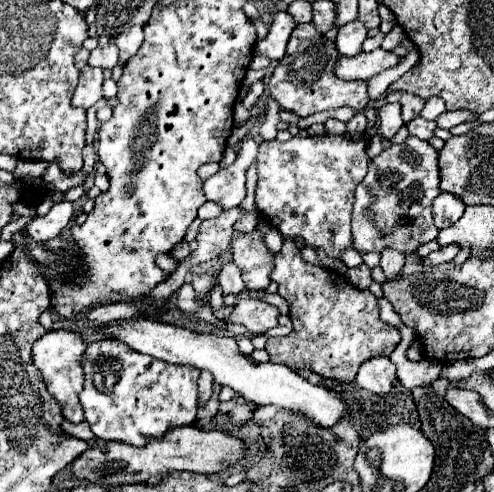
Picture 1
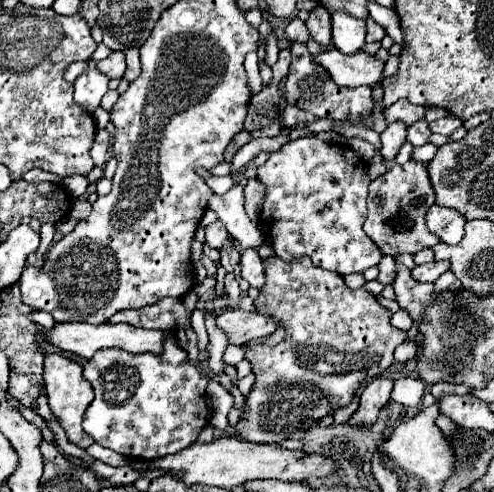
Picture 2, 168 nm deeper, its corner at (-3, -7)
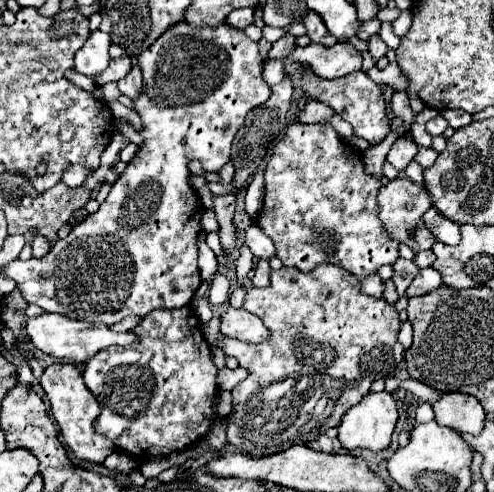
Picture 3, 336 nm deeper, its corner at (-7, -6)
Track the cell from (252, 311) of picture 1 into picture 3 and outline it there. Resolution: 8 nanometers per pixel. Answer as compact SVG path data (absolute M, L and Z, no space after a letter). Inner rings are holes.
M227 308L221 316L221 334L229 336L229 338L237 338L243 342L251 342L251 344L259 344L263 340L267 340L267 336L271 334L263 322L247 312L247 310L237 310L237 308Z

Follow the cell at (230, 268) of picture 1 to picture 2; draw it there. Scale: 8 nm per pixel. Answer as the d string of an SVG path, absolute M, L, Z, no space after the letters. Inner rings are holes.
M227 237L219 251L221 251L221 265L227 269L227 273L235 271L239 265L239 259L241 259L241 251L233 245L233 239Z

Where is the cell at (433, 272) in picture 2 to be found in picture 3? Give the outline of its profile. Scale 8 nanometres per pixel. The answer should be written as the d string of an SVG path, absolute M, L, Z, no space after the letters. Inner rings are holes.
M429 266L429 268L419 270L419 274L413 278L413 282L411 282L411 286L407 288L405 294L407 294L409 298L411 298L411 296L419 296L419 294L427 294L427 292L439 288L441 284L443 284L441 274L439 274L433 266Z

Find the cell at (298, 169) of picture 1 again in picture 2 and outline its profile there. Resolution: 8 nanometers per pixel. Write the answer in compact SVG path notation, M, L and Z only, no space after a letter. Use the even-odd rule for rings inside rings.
M315 135L299 137L295 141L285 143L279 151L271 153L267 161L259 167L257 179L265 185L265 201L261 207L259 223L275 251L275 257L283 261L299 261L301 257L309 257L317 267L339 271L339 275L361 273L369 267L377 267L383 253L363 231L363 223L367 219L367 187L371 183L365 161L355 155L347 145L325 143Z

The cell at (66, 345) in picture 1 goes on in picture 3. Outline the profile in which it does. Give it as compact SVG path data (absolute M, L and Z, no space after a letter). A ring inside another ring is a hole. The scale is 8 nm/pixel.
M51 364L45 368L45 374L41 376L41 386L51 402L53 418L59 424L59 430L65 442L69 444L69 448L73 450L73 454L81 460L101 464L115 450L115 444L93 430L93 420L99 416L101 408L97 398L91 394L91 390L87 390L81 370L73 364Z

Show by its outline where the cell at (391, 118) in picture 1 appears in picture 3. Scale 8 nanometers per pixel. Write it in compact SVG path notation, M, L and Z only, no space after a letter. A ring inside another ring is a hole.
M403 134L403 136L399 136L399 138L393 142L393 146L391 146L389 154L387 154L387 160L389 160L397 170L403 170L403 168L415 158L417 150L419 150L419 146L415 144L415 140L413 140L409 134Z

